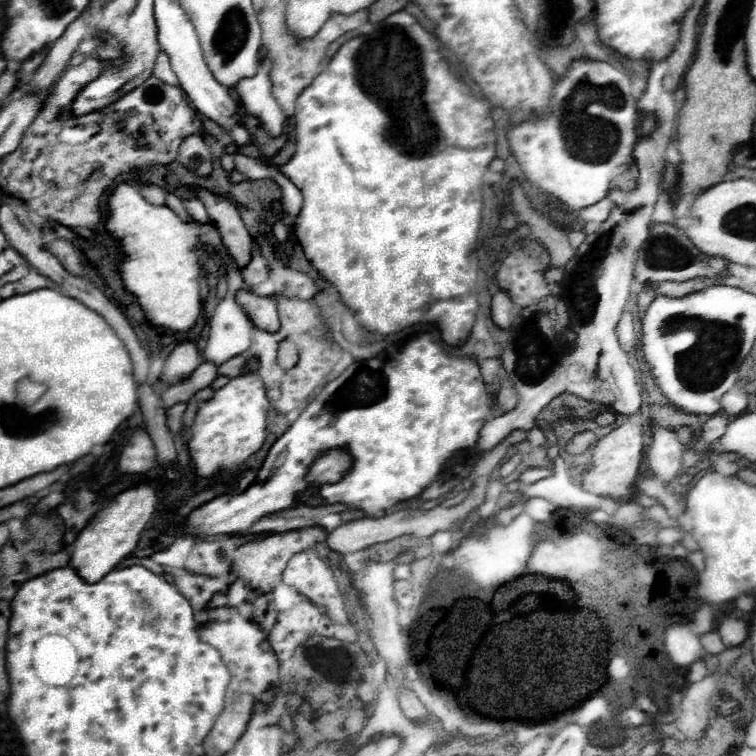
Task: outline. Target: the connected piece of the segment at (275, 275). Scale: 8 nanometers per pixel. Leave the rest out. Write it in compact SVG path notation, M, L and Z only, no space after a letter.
M259 240L259 246L263 248L263 256L269 268L269 278L273 280L277 294L299 300L311 300L317 294L315 282L307 274L289 268L281 258L277 258L273 246L267 240Z

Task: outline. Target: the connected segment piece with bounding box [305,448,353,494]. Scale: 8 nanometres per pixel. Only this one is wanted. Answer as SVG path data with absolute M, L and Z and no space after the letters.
M333 448L319 454L309 466L309 472L305 476L309 484L309 492L317 494L317 486L339 482L349 472L351 464L353 464L353 456L345 448Z

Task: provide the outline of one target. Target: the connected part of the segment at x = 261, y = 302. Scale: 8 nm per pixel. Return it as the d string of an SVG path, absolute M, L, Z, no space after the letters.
M239 290L235 296L237 304L245 310L245 314L251 318L251 322L267 332L279 330L279 314L277 314L277 302L269 296L259 296L251 290Z

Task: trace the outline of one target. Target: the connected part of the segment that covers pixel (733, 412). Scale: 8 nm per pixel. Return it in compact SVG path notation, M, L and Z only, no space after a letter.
M729 390L723 398L721 398L721 408L729 414L729 416L739 416L739 412L747 410L747 400L749 396L743 390Z

